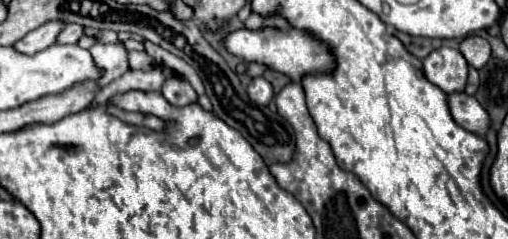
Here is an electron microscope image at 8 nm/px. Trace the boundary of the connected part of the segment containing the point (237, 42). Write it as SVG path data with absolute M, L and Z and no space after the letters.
M240 29L240 31L226 35L226 49L232 55L236 55L248 63L258 61L258 63L268 65L270 69L286 73L294 81L300 81L300 77L304 73L326 73L334 67L334 57L330 55L330 51L320 41L316 41L314 37L310 37L308 33L298 31L298 29L290 29L290 31L274 31L274 29L248 31L248 29Z

